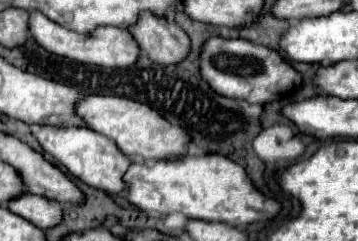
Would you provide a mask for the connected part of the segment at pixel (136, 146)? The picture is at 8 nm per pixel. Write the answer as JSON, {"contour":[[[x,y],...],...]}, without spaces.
{"contour":[[[90,94],[76,102],[76,114],[86,122],[88,128],[114,140],[116,146],[126,156],[138,154],[138,158],[142,158],[142,160],[180,156],[180,154],[184,154],[184,144],[190,140],[188,134],[184,134],[184,130],[180,130],[178,126],[172,126],[168,120],[160,118],[160,114],[156,114],[156,110],[152,110],[140,102],[134,102],[130,98]]]}

